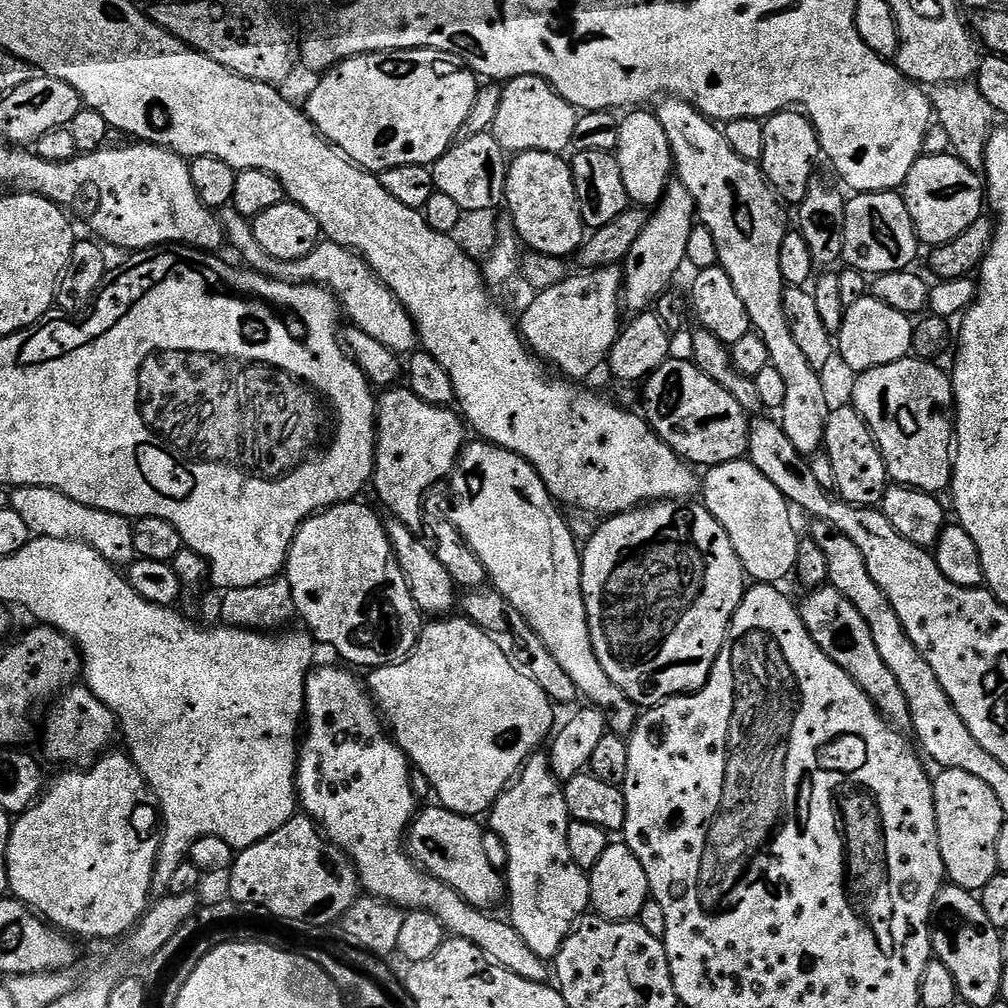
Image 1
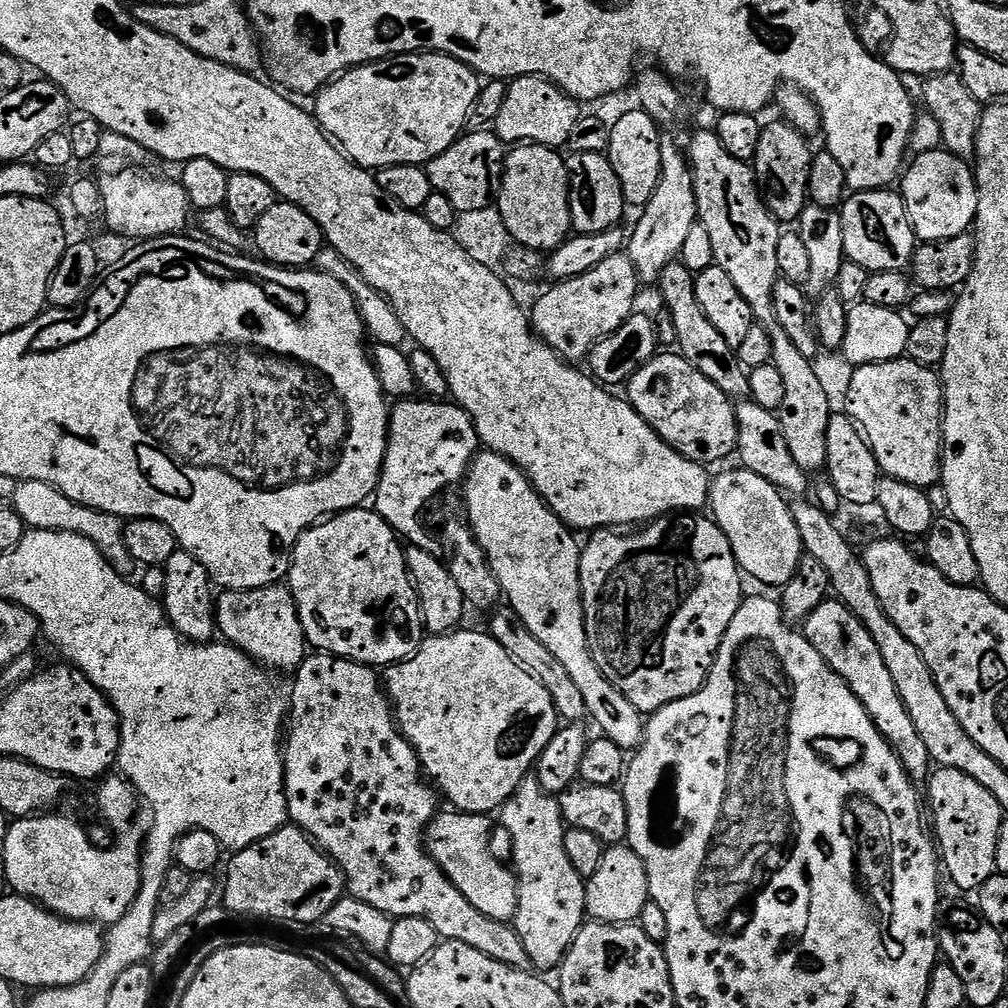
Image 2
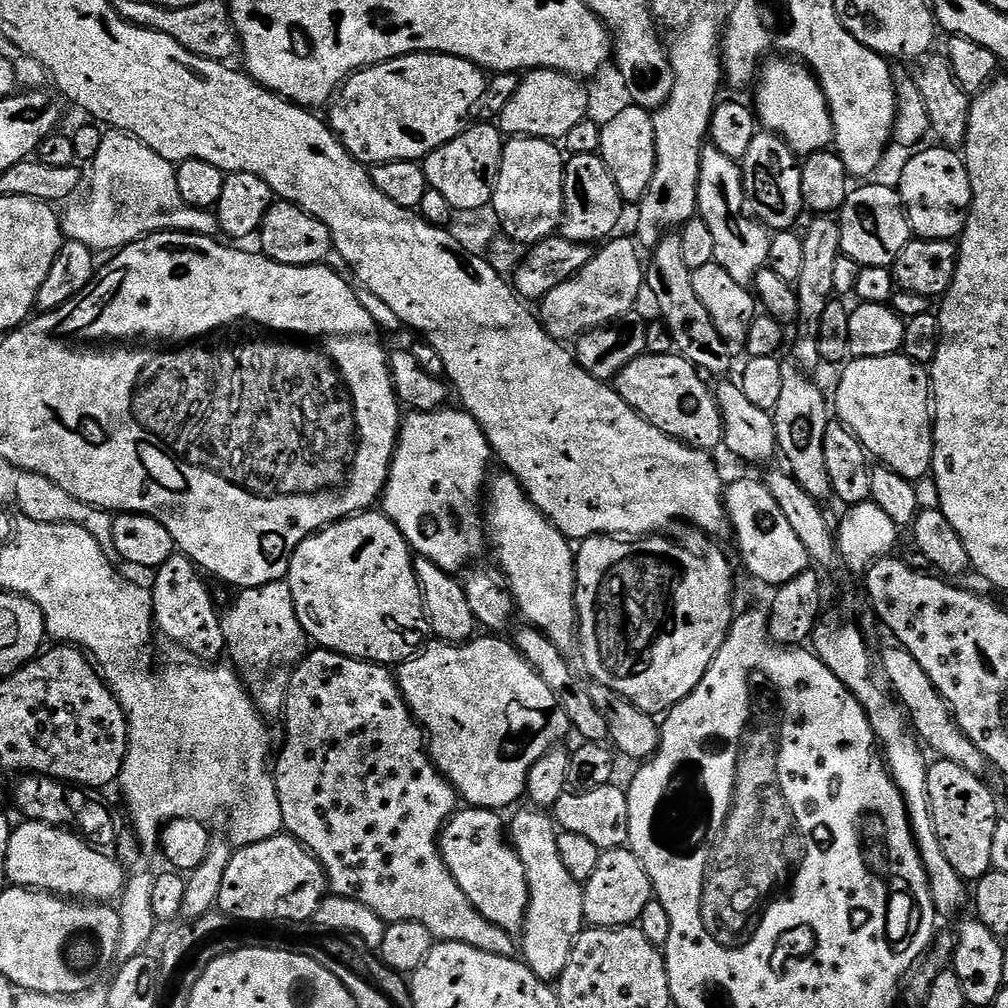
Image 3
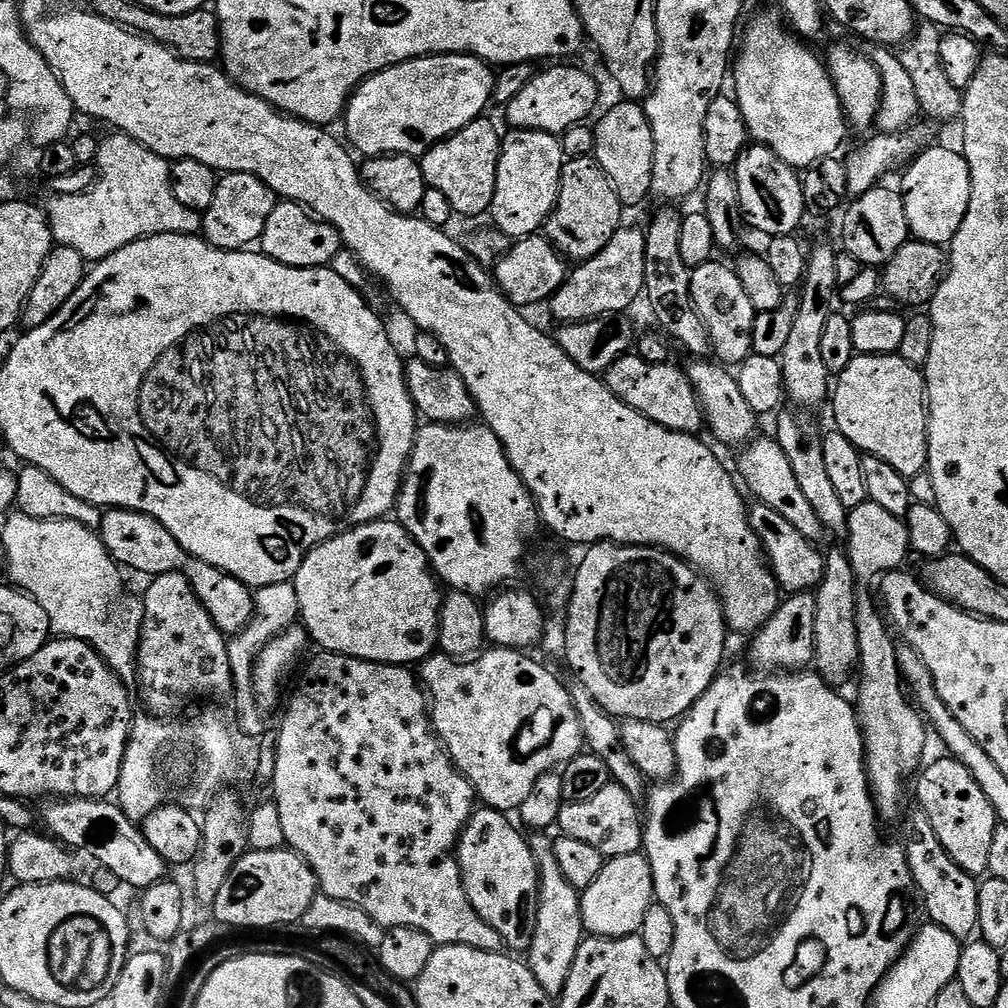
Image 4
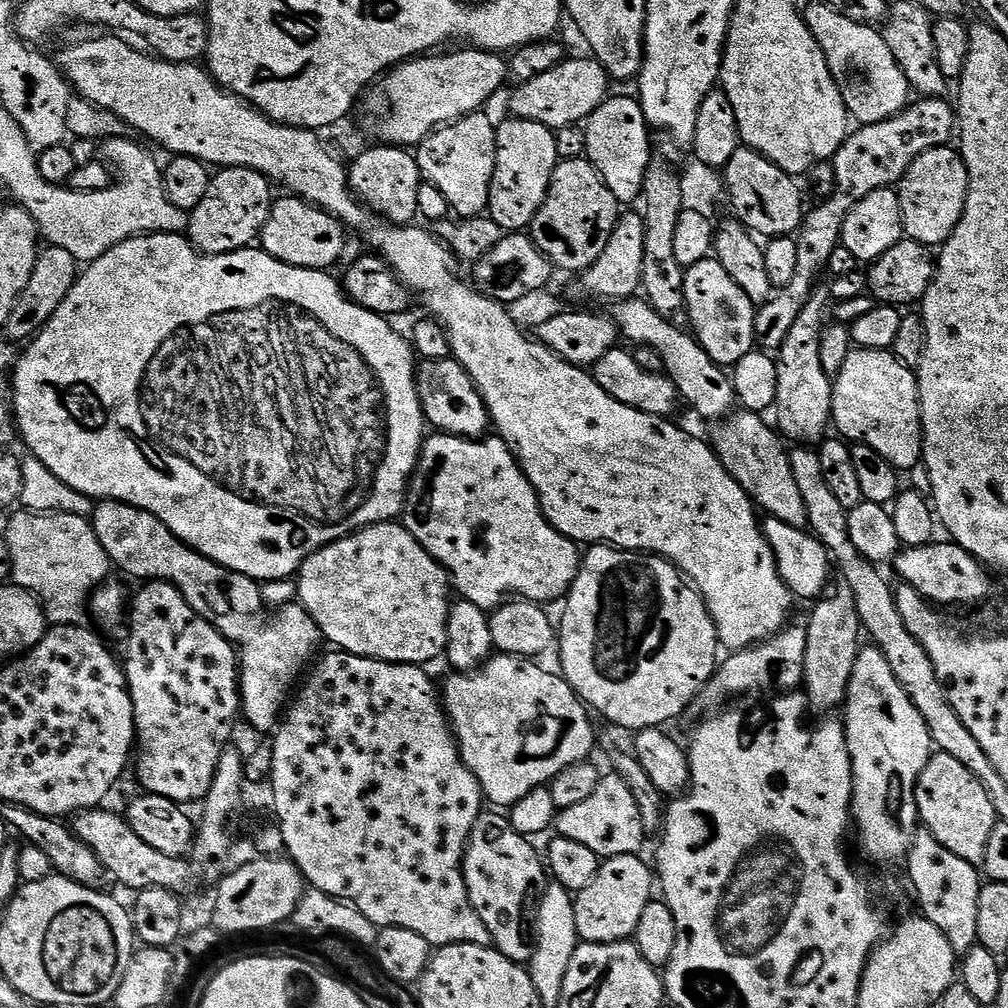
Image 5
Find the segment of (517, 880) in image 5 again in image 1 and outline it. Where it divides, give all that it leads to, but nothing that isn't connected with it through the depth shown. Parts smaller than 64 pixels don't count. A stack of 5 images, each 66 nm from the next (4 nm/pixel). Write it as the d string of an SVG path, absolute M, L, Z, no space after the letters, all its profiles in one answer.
M435 806L419 813L408 829L406 848L413 861L424 871L450 886L466 902L475 908L492 910L496 903L506 896L506 880L488 857L484 845L484 832L477 821L470 816L460 816L449 808Z

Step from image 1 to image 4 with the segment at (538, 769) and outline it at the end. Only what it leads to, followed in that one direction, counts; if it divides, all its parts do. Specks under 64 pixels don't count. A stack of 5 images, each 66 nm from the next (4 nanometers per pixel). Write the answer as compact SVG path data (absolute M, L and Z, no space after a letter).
M536 834L530 840L532 857L536 859L536 869L540 872L540 904L536 908L536 929L526 953L526 963L534 978L538 978L538 986L542 986L548 996L558 998L564 993L566 978L570 978L574 958L578 958L580 943L586 939L586 933L580 913L581 893L562 878L558 858L554 858L552 840L544 836L547 835Z

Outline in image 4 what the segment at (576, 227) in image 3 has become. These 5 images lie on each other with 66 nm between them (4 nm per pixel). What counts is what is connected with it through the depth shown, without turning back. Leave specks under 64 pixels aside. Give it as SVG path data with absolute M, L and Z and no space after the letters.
M587 156L577 160L569 159L560 175L556 208L548 215L542 232L569 261L583 262L598 254L602 246L614 238L616 231L622 227L620 212L622 205L618 194L595 159Z

